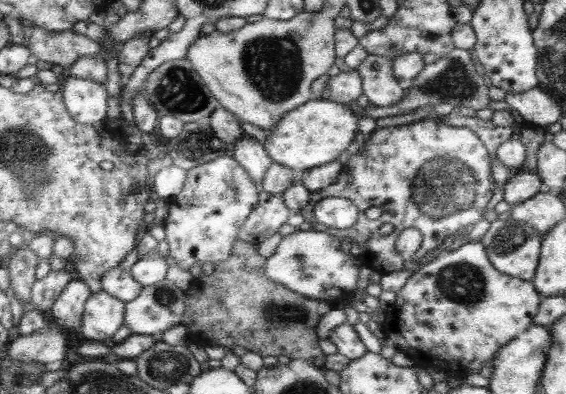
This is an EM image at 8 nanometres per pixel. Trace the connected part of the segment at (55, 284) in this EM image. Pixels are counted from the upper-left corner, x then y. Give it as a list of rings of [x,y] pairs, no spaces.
[[[52,270],[46,277],[37,279],[32,288],[32,303],[35,309],[49,313],[65,287],[75,278],[75,273]]]

